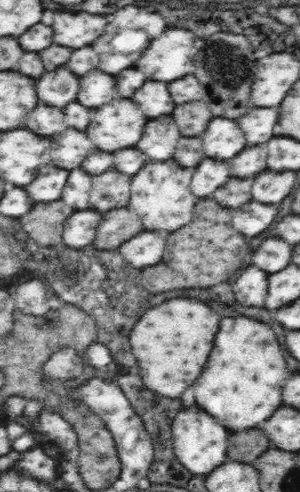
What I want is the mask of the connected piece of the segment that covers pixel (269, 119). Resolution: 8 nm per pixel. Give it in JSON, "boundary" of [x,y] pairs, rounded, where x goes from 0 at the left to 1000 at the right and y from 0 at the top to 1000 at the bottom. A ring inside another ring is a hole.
{"boundary":[[[850,220],[790,248],[830,293],[877,293],[910,280],[910,260],[930,244],[930,220]]]}

